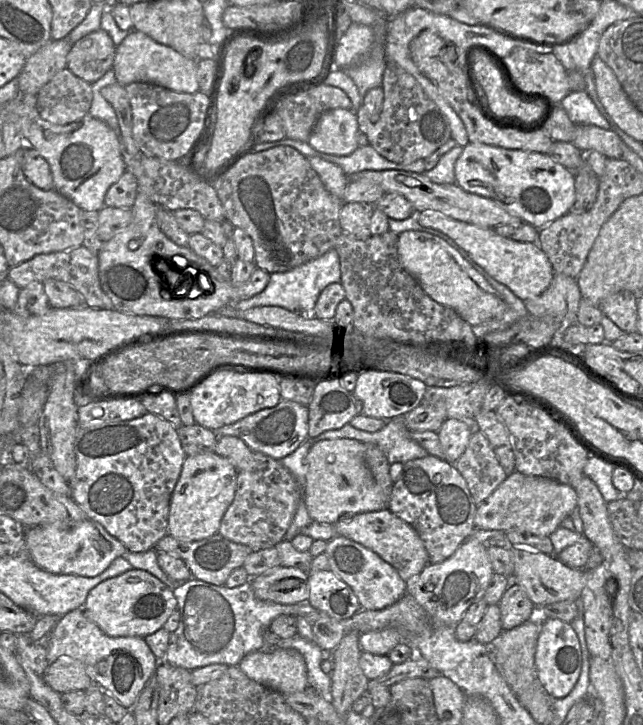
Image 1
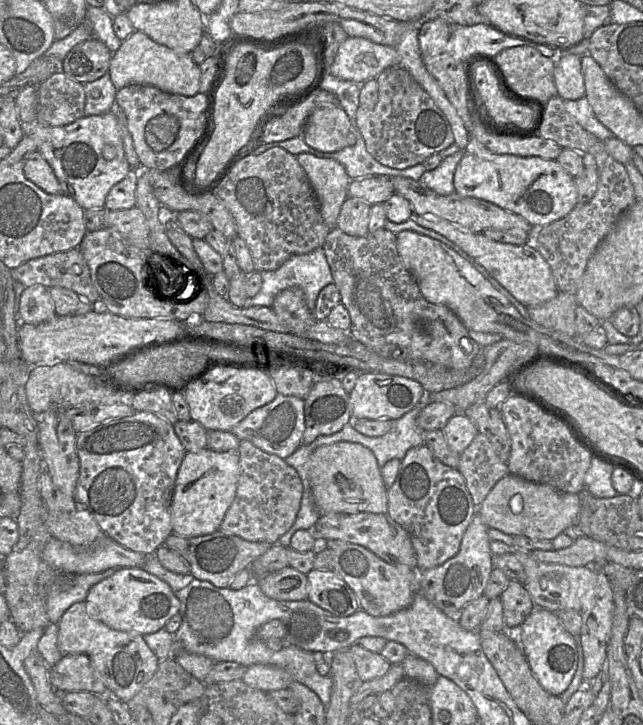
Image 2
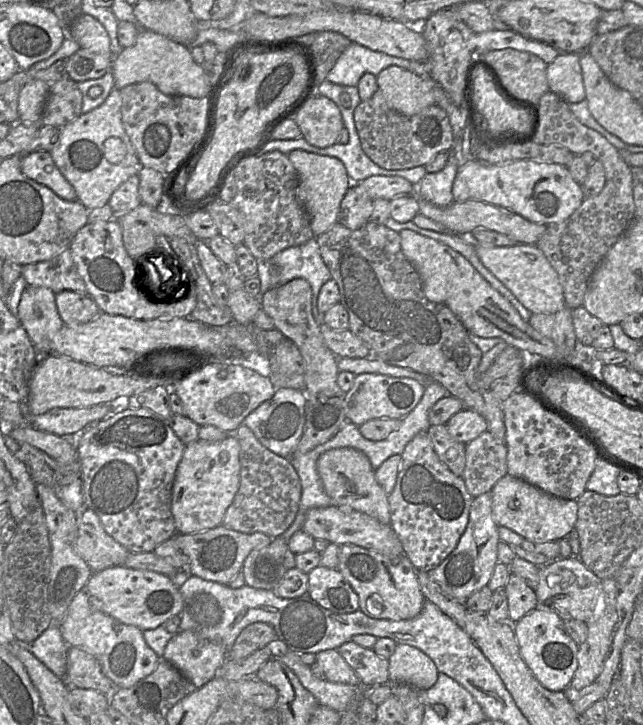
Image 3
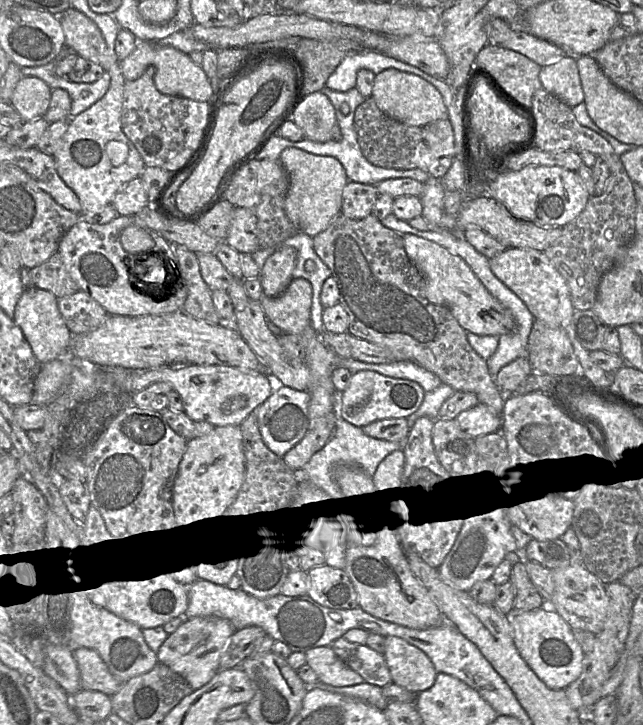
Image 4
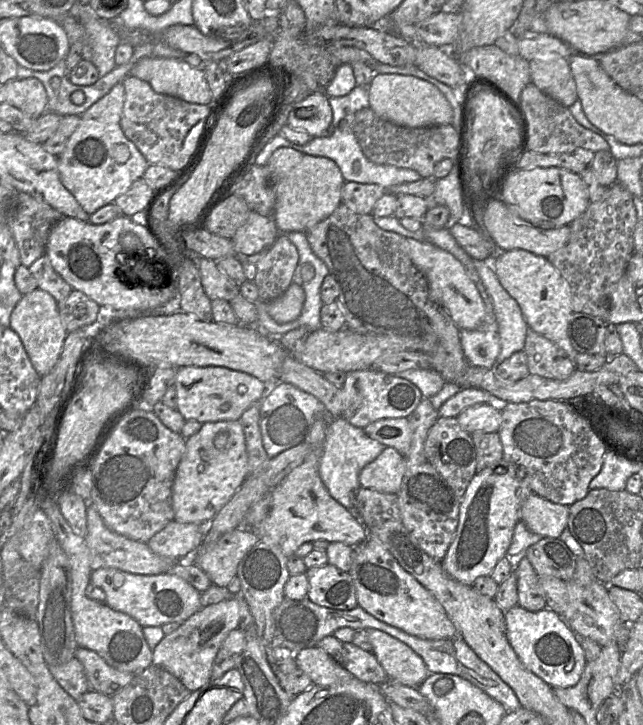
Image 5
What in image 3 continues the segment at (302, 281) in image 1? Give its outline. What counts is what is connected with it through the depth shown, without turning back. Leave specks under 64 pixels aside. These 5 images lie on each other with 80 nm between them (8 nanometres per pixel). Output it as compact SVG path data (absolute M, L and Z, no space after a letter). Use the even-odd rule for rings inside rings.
M316 237L300 246L286 248L268 260L257 260L257 277L260 279L260 292L255 298L260 301L262 295L270 289L282 286L292 279L302 278L309 282L312 290L312 313L318 325L323 323L323 315L318 311L317 300L321 287L331 279L331 274L320 254Z

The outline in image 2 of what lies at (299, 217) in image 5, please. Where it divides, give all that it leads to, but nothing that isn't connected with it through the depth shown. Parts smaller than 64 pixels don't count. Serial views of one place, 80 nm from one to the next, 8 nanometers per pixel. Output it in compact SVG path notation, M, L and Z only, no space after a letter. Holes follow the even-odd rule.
M309 153L296 157L307 175L324 222L330 229L336 227L341 206L348 197L350 177L343 165L334 159Z

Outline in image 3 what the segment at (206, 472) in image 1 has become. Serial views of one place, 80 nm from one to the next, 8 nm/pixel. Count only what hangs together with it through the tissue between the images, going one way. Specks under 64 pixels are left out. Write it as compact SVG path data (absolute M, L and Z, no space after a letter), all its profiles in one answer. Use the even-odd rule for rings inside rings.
M233 433L222 441L198 439L186 445L172 486L171 511L176 532L193 534L222 524L240 485L240 445Z

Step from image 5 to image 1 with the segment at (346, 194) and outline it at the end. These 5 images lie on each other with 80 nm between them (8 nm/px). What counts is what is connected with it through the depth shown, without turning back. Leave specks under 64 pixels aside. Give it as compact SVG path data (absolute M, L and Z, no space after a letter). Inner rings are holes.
M343 202L339 215L343 232L359 240L365 240L372 236L370 232L370 219L373 210L373 204Z

